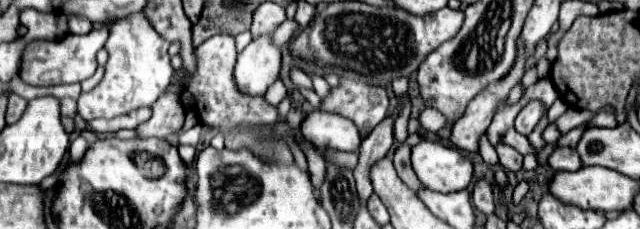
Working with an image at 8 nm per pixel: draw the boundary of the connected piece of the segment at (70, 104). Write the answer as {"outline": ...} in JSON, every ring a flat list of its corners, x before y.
{"outline":[[64,97,60,99,60,115,62,117,76,117,78,115,78,107,76,107,76,99,70,99,70,97]]}

